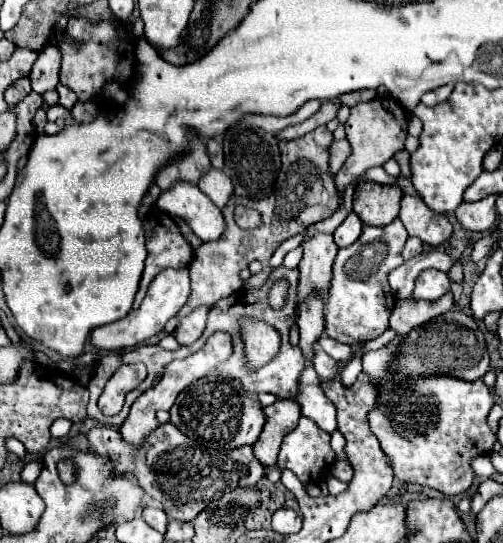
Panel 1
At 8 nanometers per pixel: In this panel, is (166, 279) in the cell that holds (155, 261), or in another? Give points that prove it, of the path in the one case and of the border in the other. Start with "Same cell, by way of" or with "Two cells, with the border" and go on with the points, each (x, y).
Two cells, with the border (132, 309), (139, 308), (146, 296), (149, 284), (151, 284), (153, 278), (162, 269), (188, 267)

